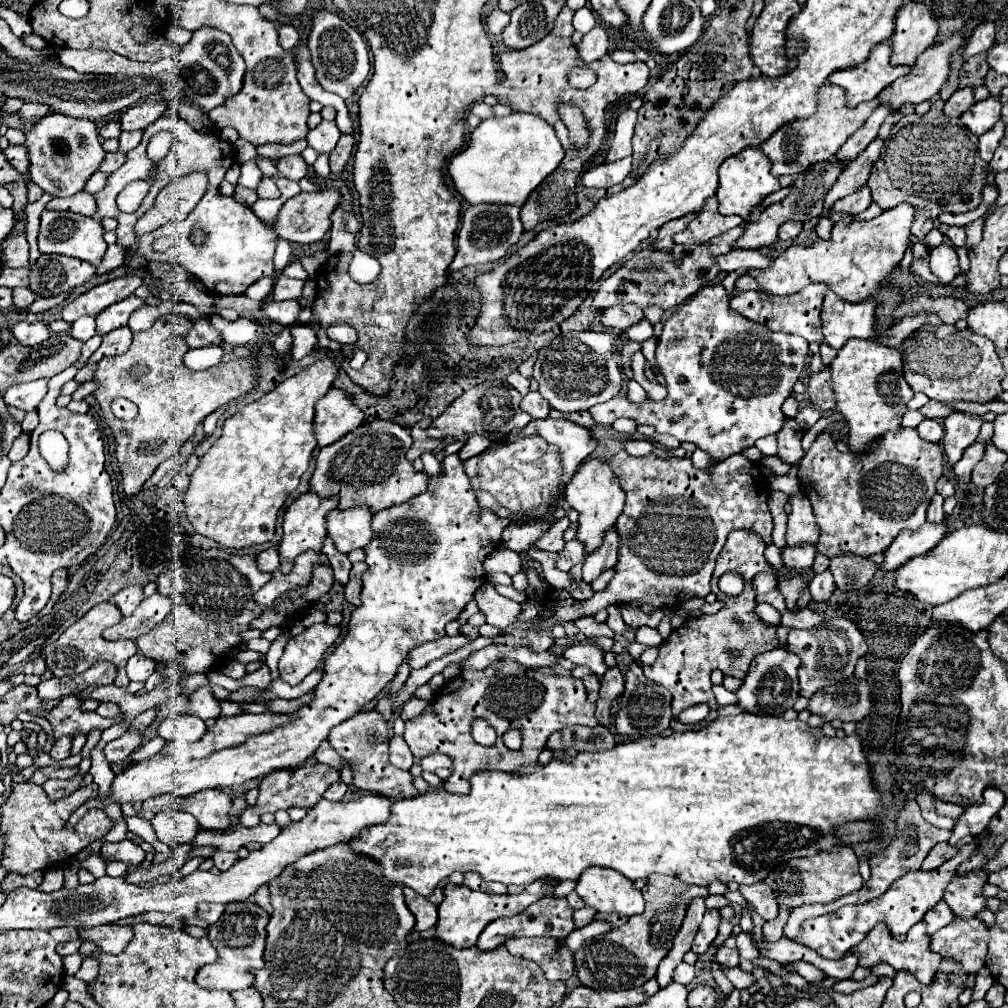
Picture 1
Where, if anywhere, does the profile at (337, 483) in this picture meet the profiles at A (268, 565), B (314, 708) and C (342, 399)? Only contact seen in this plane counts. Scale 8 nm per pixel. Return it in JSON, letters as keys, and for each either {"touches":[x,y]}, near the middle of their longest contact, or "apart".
{"A":"apart","B":{"touches":[406,499]},"C":{"touches":[342,435]}}

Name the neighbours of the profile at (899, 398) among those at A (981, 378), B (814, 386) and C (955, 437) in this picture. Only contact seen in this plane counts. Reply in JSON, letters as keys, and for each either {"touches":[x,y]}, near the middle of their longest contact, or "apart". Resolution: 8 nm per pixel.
{"A":{"touches":[903,372]},"B":{"touches":[832,388]},"C":"apart"}

